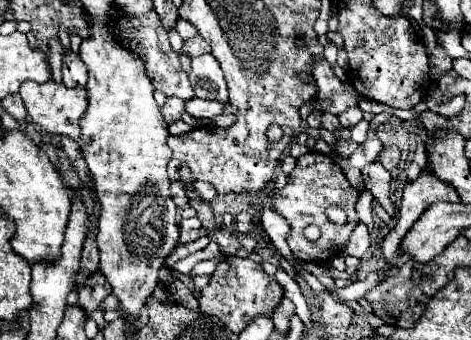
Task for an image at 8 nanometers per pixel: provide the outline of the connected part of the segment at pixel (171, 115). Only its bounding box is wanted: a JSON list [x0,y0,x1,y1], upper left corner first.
[162,97,184,123]

